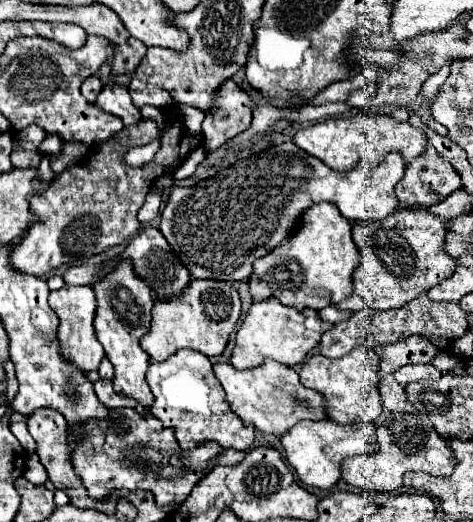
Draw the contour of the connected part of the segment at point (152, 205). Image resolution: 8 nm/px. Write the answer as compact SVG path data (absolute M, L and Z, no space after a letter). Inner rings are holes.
M160 191L148 193L142 209L138 211L138 221L140 221L142 225L148 225L148 223L158 215L158 209L160 209Z

